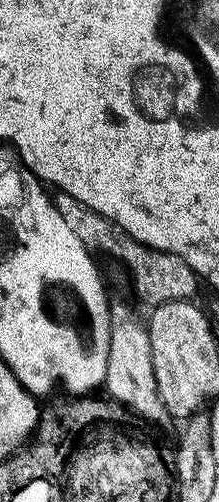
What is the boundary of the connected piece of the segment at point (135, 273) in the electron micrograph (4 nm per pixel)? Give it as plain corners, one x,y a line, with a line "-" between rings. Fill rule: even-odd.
66,193
60,194
59,208
63,219
67,219
67,227
71,227
75,235
79,235
81,242
90,251
97,255
106,253
107,256
114,257
119,264
125,265
126,271
129,272
129,281
133,284
138,299
146,301
149,307
156,307
168,301
187,301
196,298
198,275
187,262
179,259
179,255
164,253
131,239
127,231
123,231
116,223

